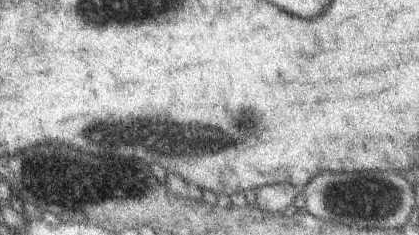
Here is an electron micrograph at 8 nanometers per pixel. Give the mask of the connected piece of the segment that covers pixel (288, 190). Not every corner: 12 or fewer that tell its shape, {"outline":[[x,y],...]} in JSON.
{"outline":[[269,184],[255,188],[258,208],[281,213],[300,186]]}

